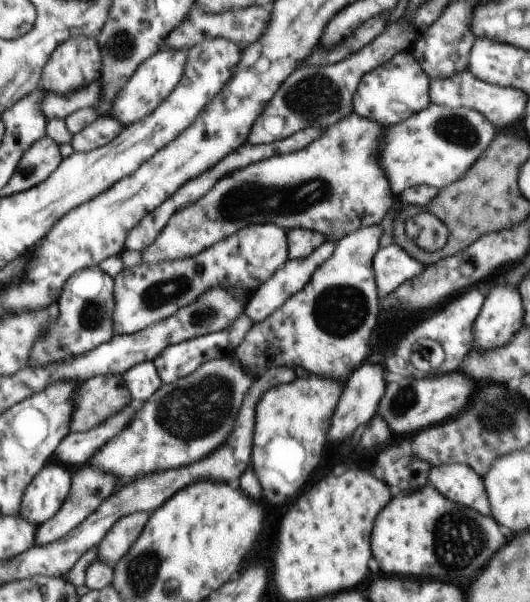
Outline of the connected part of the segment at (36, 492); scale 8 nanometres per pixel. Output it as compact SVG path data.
M50 459L38 473L38 481L26 493L26 505L21 505L18 515L36 526L52 519L69 498L70 473L58 459Z

